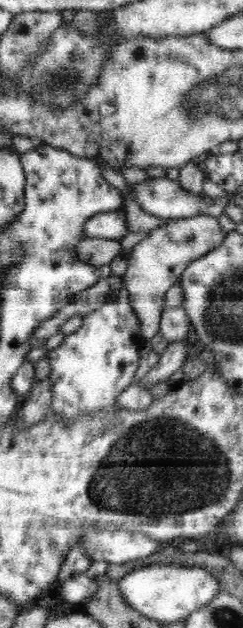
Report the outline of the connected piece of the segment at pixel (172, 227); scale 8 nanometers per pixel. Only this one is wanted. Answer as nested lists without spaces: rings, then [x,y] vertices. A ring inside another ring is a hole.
[[[197,214],[190,218],[174,218],[148,231],[129,252],[126,256],[128,265],[123,276],[124,289],[141,327],[141,341],[150,340],[160,332],[166,291],[170,286],[179,282],[181,274],[190,262],[203,258],[214,250],[226,235],[216,216]]]

